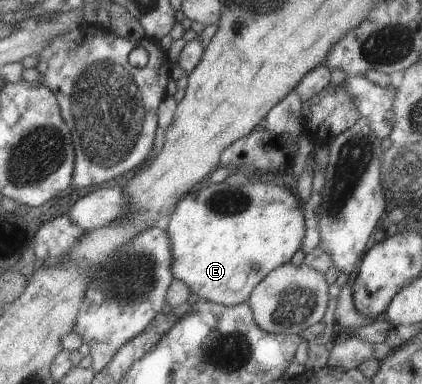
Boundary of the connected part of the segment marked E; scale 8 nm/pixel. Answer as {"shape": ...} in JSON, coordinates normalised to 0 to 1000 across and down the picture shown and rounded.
{"shape":[[[526,471],[521,477],[498,477],[476,487],[462,500],[438,505],[408,542],[398,557],[398,578],[389,604],[398,612],[403,633],[405,685],[403,703],[410,727],[434,734],[450,763],[486,784],[498,784],[519,794],[562,794],[583,786],[592,758],[635,714],[647,698],[690,677],[690,667],[713,643],[716,615],[720,615],[720,565],[716,536],[704,508],[687,503],[673,487],[661,487],[647,477],[588,474],[576,482],[540,482]]]}

